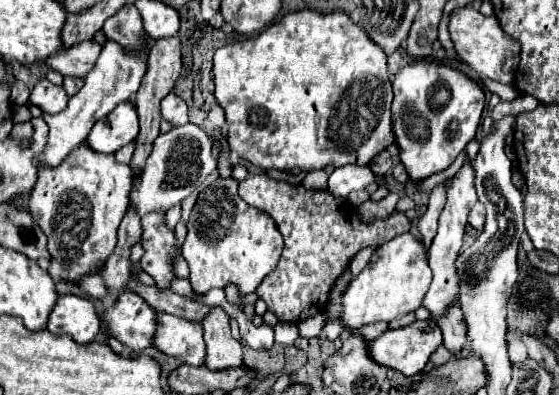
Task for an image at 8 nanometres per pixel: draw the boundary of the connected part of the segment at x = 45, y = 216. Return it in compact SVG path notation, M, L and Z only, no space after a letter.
M87 143L73 149L65 161L55 169L39 169L37 183L29 197L29 215L47 235L47 251L51 255L49 275L53 279L63 279L69 283L79 283L87 275L101 273L107 257L113 253L117 243L117 227L129 205L131 195L131 169L125 163L117 163L115 157L103 157L101 153L91 153Z

